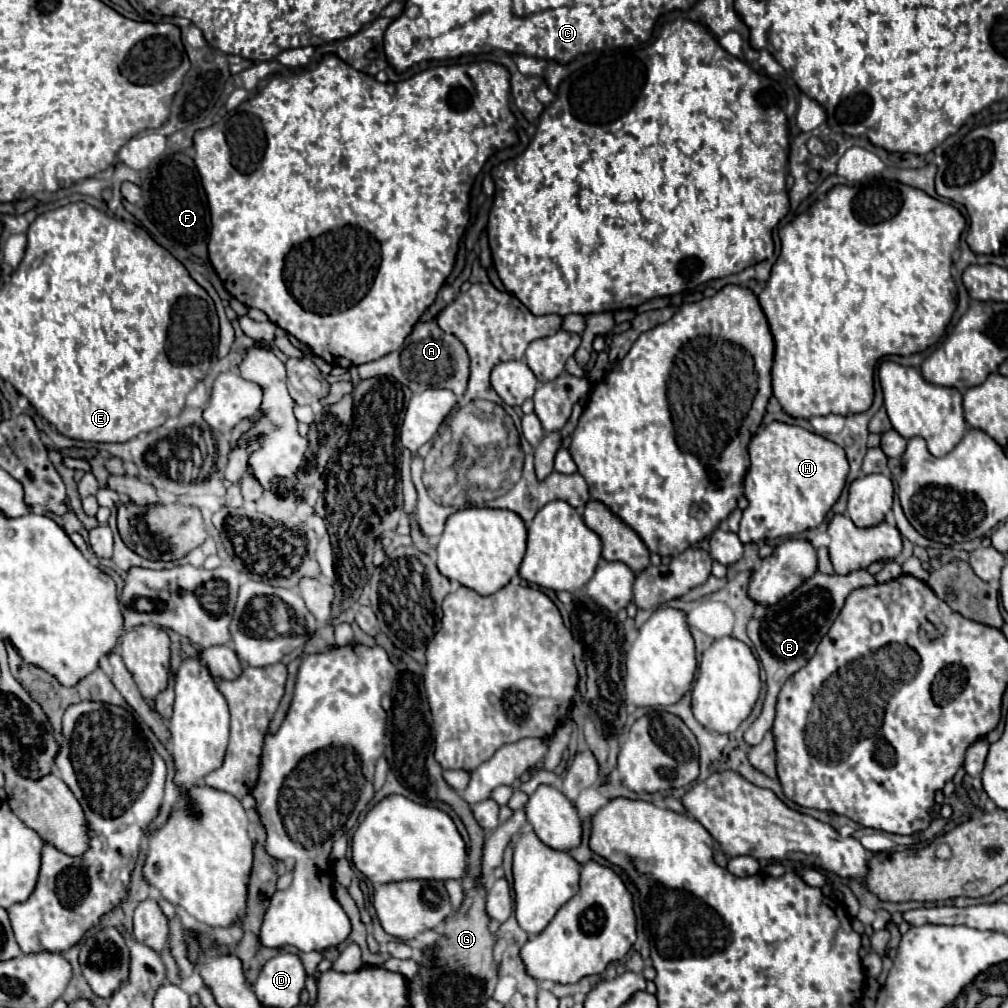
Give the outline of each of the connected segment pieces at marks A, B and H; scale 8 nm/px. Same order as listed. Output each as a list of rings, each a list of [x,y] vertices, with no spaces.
[[[435,321],[417,323],[411,331],[411,335],[405,339],[405,345],[377,361],[363,363],[357,367],[361,379],[369,379],[375,375],[393,375],[399,383],[407,385],[413,393],[425,391],[425,389],[449,389],[457,397],[461,397],[467,389],[469,381],[469,355],[465,351],[465,345],[453,335],[447,335],[441,331],[441,327]]]
[[[865,569],[853,571],[849,575],[825,575],[825,573],[817,571],[811,579],[807,579],[801,587],[797,587],[783,601],[779,601],[773,607],[767,607],[767,613],[761,621],[755,621],[755,619],[749,621],[747,635],[753,641],[755,653],[757,653],[757,657],[759,657],[763,669],[765,669],[767,695],[765,695],[765,701],[763,701],[761,715],[745,731],[743,739],[745,739],[747,745],[759,745],[763,735],[773,727],[775,703],[777,703],[777,695],[779,695],[783,683],[793,673],[797,673],[799,669],[803,669],[809,663],[809,659],[817,651],[819,641],[825,637],[829,627],[837,619],[837,613],[841,613],[841,609],[845,605],[845,597],[849,597],[849,593],[853,589],[869,587],[869,585],[875,585],[875,583],[877,583],[875,577]]]
[[[777,421],[767,425],[751,439],[749,455],[751,469],[745,477],[749,505],[739,527],[743,543],[777,539],[819,527],[847,483],[849,465],[845,465],[841,447],[803,427]]]

